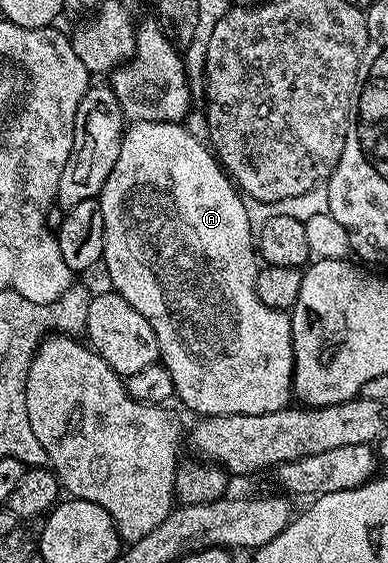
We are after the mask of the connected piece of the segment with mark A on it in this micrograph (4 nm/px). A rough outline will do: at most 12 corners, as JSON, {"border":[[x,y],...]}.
{"border":[[131,122],[97,198],[113,290],[177,402],[292,399],[247,204],[181,122]]}

